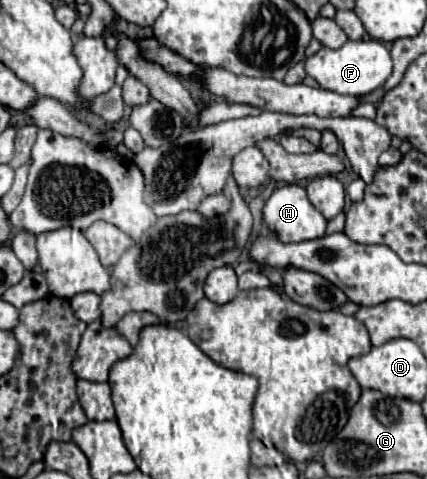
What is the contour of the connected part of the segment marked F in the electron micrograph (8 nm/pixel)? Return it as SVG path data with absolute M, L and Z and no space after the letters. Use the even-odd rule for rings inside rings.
M371 38L359 40L359 42L347 40L339 50L331 50L323 46L317 54L309 56L305 60L305 72L325 90L333 90L339 94L365 96L373 92L375 88L383 86L385 80L389 78L391 56L389 56L389 50L379 40L371 40Z

